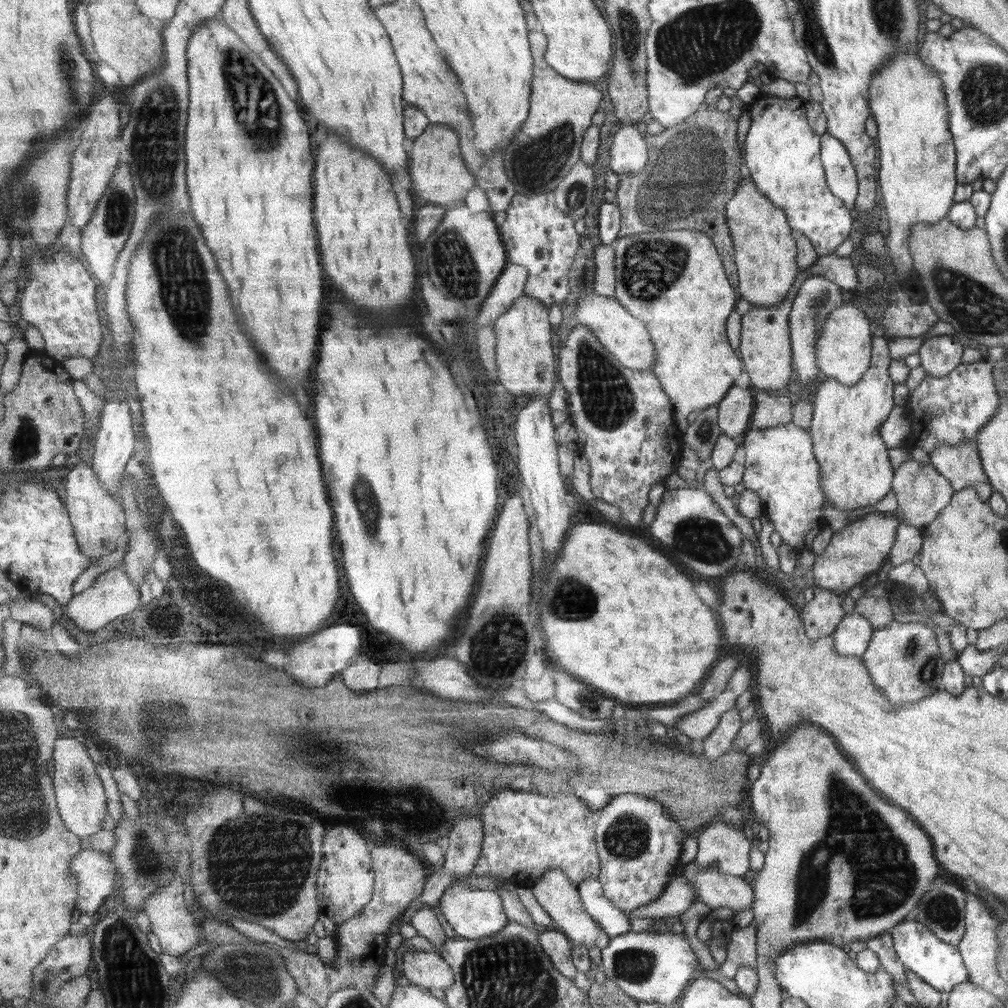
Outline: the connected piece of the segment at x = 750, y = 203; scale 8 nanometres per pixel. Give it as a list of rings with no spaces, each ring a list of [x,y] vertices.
[[[744,174],[738,183],[735,194],[726,203],[725,218],[735,252],[736,273],[739,277],[737,292],[740,292],[741,298],[747,300],[751,306],[763,308],[775,306],[786,297],[787,291],[792,287],[798,273],[795,241],[784,212],[774,206],[766,196],[763,196],[753,181]]]

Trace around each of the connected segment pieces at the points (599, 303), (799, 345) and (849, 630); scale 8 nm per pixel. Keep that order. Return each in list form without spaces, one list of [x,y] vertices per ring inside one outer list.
[[[597,292],[584,296],[578,302],[575,316],[577,322],[586,324],[595,333],[601,344],[604,344],[626,368],[653,372],[655,361],[657,361],[655,343],[652,341],[645,322],[635,318],[633,314],[629,314],[627,308],[623,308],[623,304],[619,304],[615,298],[609,298],[609,296],[603,296]]]
[[[811,276],[809,279],[805,278],[803,282],[799,285],[797,292],[794,294],[793,300],[791,300],[791,306],[789,314],[787,315],[788,322],[788,335],[790,340],[790,351],[791,351],[791,362],[793,364],[793,372],[797,374],[797,380],[799,380],[799,386],[803,388],[803,395],[805,389],[811,387],[812,380],[815,380],[819,370],[815,366],[815,343],[816,338],[818,337],[818,332],[820,328],[824,325],[827,315],[835,310],[840,304],[841,301],[841,289],[833,284],[830,280],[825,280],[822,276]]]
[[[844,613],[831,633],[834,651],[841,656],[860,657],[869,644],[872,628],[864,616]]]

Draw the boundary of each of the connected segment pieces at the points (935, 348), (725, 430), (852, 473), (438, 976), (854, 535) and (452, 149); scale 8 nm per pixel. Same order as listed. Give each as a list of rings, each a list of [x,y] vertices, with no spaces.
[[[949,335],[932,336],[919,346],[919,366],[927,376],[941,378],[960,364],[963,346]]]
[[[734,385],[728,389],[727,395],[716,405],[719,414],[716,420],[720,424],[721,434],[731,438],[736,445],[741,444],[749,424],[749,416],[752,416],[751,410],[755,410],[751,406],[751,392],[737,388]]]
[[[883,337],[871,339],[870,364],[855,385],[844,386],[834,379],[827,378],[813,390],[812,418],[808,432],[812,442],[812,453],[820,472],[821,493],[827,503],[837,510],[861,510],[877,503],[890,492],[890,482],[894,470],[887,458],[887,448],[879,437],[879,428],[893,408],[894,383],[888,376],[889,359],[887,342]]]
[[[407,951],[402,956],[402,969],[411,983],[427,989],[441,988],[445,991],[456,982],[450,964],[439,952]]]
[[[876,510],[866,514],[863,519],[840,526],[831,535],[823,552],[815,557],[810,570],[814,584],[833,593],[845,594],[868,575],[880,570],[888,560],[899,520],[897,513],[886,514]]]
[[[431,123],[424,134],[413,140],[412,161],[408,170],[416,186],[416,194],[435,205],[464,200],[477,184],[475,176],[464,161],[460,136],[450,126]]]

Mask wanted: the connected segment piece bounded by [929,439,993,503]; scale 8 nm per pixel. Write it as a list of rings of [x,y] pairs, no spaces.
[[[975,439],[962,441],[956,446],[938,444],[929,454],[929,465],[949,481],[953,491],[971,487],[983,503],[993,492],[982,471]]]

